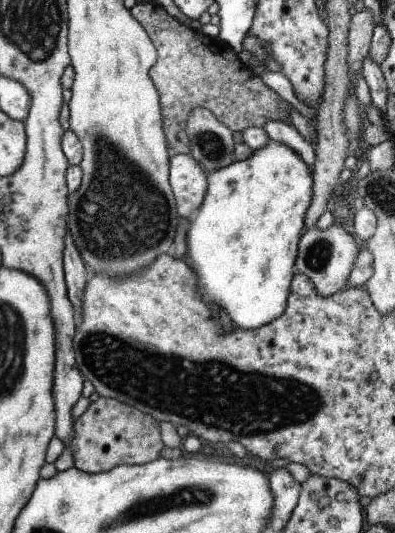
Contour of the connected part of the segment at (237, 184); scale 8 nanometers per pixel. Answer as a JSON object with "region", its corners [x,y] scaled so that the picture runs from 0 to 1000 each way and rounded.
{"region":[[[684,261],[663,278],[648,280],[625,298],[592,302],[577,311],[527,321],[522,325],[524,364],[506,386],[506,398],[496,402],[496,409],[484,409],[478,417],[481,432],[476,435],[473,480],[466,484],[478,501],[496,503],[496,514],[506,518],[504,553],[534,574],[549,589],[562,576],[587,604],[587,614],[613,614],[623,619],[638,619],[666,614],[671,608],[686,606],[694,598],[719,589],[727,582],[727,563],[737,552],[737,533],[744,529],[749,512],[747,492],[754,484],[757,450],[765,447],[775,432],[775,405],[787,386],[787,375],[795,373],[797,340],[792,319],[782,308],[772,306],[767,295],[759,293],[749,280],[734,278],[727,270]]]}

